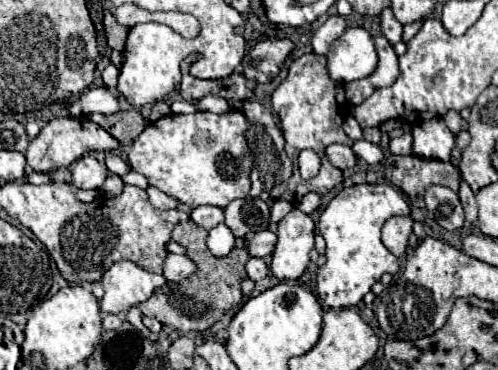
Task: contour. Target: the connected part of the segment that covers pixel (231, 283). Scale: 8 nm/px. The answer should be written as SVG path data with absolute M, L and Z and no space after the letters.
M192 219L174 227L172 241L180 243L186 249L186 255L196 263L196 273L182 283L166 283L166 287L154 291L154 295L146 303L140 303L138 309L144 317L154 317L162 325L174 327L178 331L204 331L220 321L228 309L236 307L242 301L240 281L246 277L244 265L250 259L250 253L246 247L234 247L228 257L218 259L210 255L206 247L206 229L198 227Z

